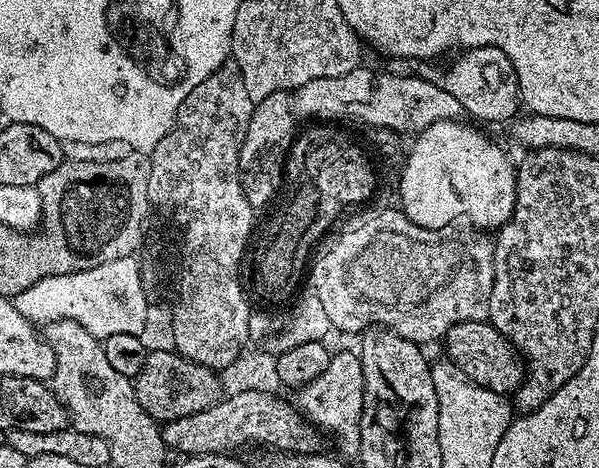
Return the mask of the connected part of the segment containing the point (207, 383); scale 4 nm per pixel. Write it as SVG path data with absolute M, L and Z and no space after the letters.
M167 348L167 350L151 349L147 353L144 368L140 368L136 382L139 387L158 386L158 394L150 390L147 394L141 395L143 406L154 408L158 402L160 409L170 410L168 412L170 418L179 418L192 416L196 412L204 412L204 408L212 408L217 402L222 401L224 391L222 391L222 382L218 377L219 375L207 366L197 366L192 360Z

